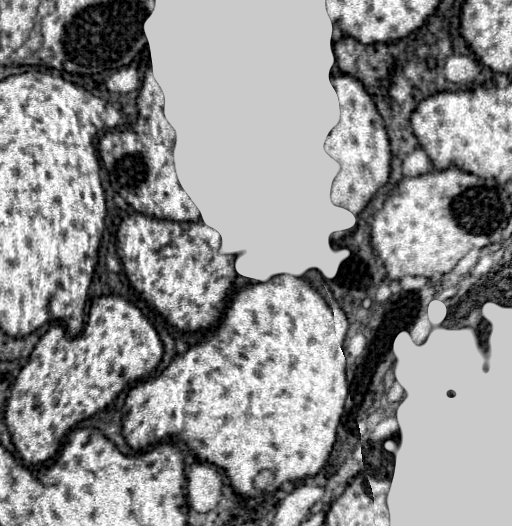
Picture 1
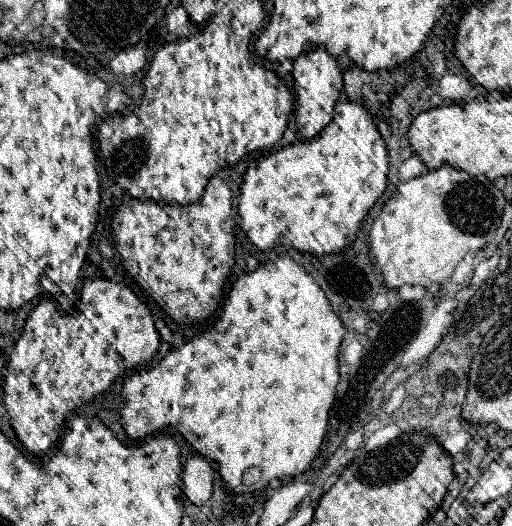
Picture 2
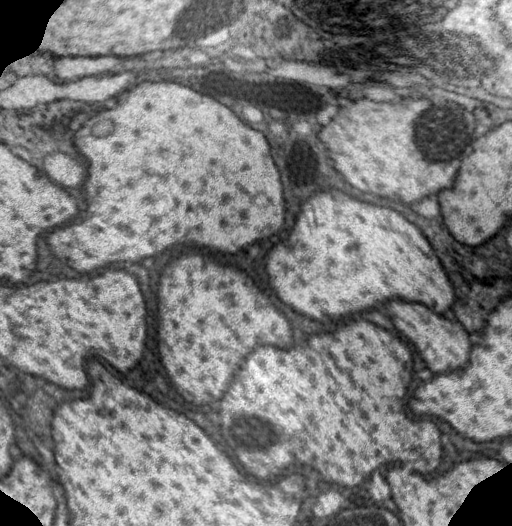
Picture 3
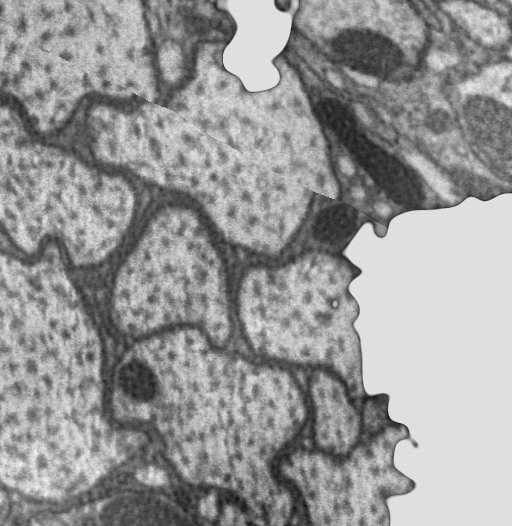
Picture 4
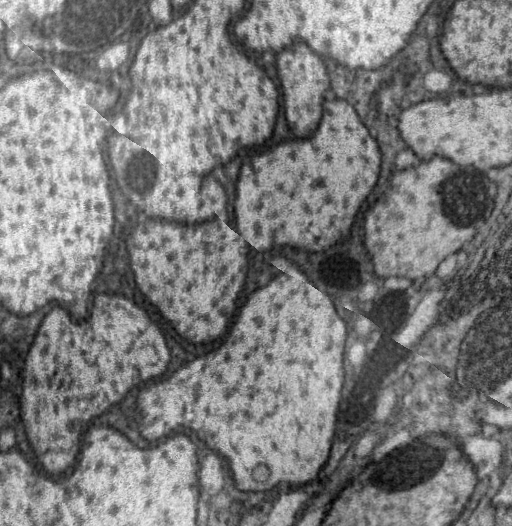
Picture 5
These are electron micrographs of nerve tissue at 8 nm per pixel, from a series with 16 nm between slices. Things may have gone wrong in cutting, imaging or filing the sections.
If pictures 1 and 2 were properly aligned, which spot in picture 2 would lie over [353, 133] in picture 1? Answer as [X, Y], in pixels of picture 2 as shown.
[356, 152]

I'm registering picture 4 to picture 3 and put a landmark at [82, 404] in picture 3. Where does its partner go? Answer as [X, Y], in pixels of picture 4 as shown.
[19, 265]

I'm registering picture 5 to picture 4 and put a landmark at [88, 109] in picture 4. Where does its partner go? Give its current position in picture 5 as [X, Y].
[142, 436]

